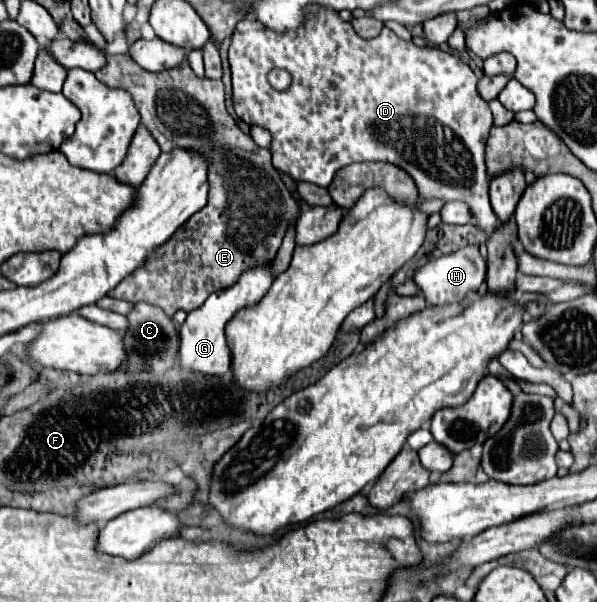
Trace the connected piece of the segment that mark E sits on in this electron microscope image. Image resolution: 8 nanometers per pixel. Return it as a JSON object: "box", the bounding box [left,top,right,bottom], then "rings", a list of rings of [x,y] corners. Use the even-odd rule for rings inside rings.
{"box":[83,23,301,316],"rings":[[[93,23],[83,29],[106,56],[107,64],[95,72],[97,80],[111,88],[131,92],[139,114],[143,114],[141,124],[157,140],[161,152],[169,152],[171,148],[193,150],[203,154],[209,166],[207,206],[199,210],[199,216],[191,216],[191,220],[151,256],[145,268],[139,268],[135,276],[127,276],[127,280],[119,282],[111,296],[131,304],[155,304],[169,316],[177,310],[191,312],[199,308],[209,294],[235,284],[243,272],[269,264],[281,248],[285,232],[297,222],[301,208],[281,174],[273,168],[271,152],[259,148],[227,112],[225,86],[221,80],[197,78],[187,58],[171,70],[147,72],[129,58],[126,31],[109,43]]]}

